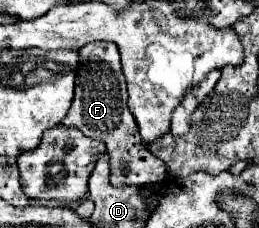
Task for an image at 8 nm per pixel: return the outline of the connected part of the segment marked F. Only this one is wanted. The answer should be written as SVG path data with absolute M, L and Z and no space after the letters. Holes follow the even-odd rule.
M92 43L80 49L80 65L76 75L76 93L68 115L64 117L66 127L80 129L86 137L96 141L104 141L108 157L110 157L110 183L114 187L136 185L144 187L148 183L160 183L166 179L164 163L154 157L148 147L144 147L136 119L128 109L128 93L124 87L124 75L120 67L118 47L112 43ZM122 165L130 167L130 173L122 173Z

